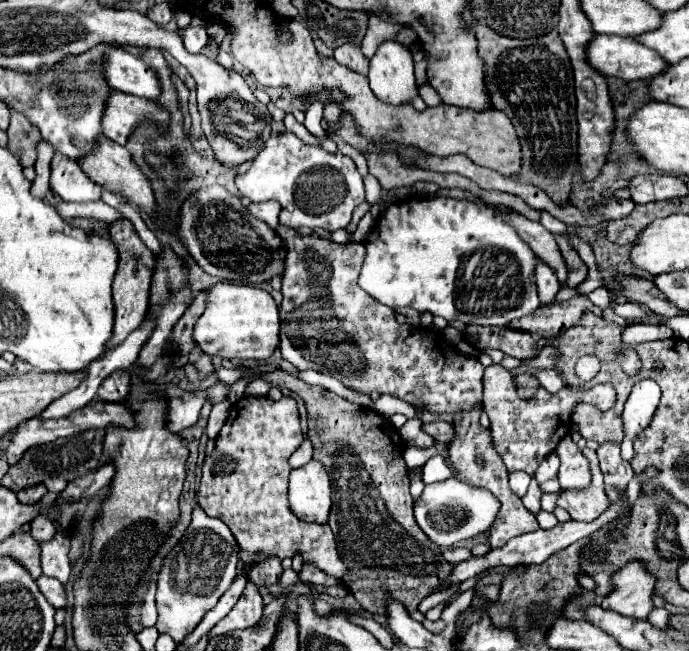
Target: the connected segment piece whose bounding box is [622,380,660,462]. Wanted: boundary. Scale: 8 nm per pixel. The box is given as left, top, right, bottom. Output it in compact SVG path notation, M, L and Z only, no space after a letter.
M642 380L636 382L632 388L630 398L624 406L624 442L622 442L622 458L626 462L632 462L636 452L632 448L634 436L638 436L644 426L652 420L652 414L660 402L660 388L654 380Z

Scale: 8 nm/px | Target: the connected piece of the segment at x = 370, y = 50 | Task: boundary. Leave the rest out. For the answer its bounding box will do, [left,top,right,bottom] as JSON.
[362,16,396,58]

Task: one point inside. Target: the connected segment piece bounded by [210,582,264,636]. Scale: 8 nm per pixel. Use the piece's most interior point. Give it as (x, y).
(248, 610)

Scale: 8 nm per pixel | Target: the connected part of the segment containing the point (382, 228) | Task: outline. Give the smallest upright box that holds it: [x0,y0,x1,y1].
[358,196,538,326]

